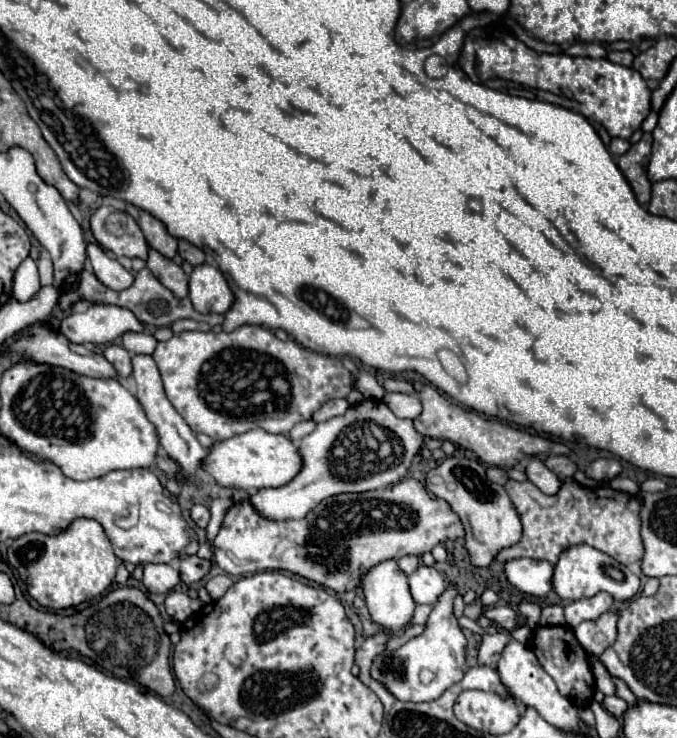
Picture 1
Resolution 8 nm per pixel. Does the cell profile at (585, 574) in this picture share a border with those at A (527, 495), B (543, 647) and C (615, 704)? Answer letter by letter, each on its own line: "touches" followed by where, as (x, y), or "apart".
A: touches (594, 548)
B: apart
C: apart

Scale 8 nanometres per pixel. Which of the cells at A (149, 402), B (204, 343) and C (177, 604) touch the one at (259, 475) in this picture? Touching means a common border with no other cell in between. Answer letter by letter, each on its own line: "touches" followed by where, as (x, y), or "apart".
A: touches (204, 459)
B: touches (252, 429)
C: apart

